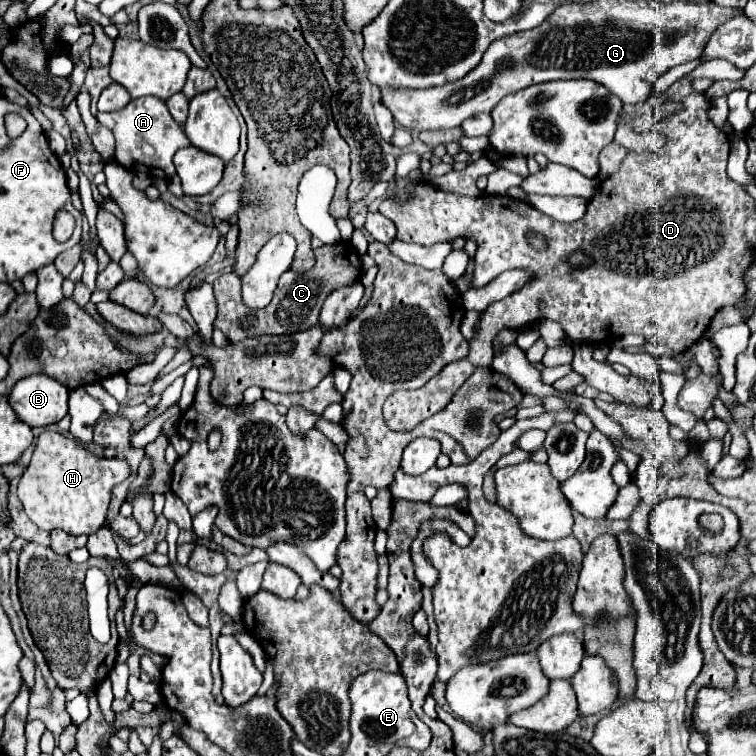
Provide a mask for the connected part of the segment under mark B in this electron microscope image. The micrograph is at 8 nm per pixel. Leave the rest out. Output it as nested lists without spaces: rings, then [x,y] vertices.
[[[38,373],[18,381],[10,393],[16,415],[34,427],[58,423],[68,413],[68,389],[62,383]]]

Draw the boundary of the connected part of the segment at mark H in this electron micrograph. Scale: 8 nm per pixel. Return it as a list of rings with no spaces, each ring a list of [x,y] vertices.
[[[42,431],[36,439],[32,461],[18,483],[18,497],[26,515],[36,521],[40,529],[64,529],[70,535],[92,535],[106,519],[112,485],[128,475],[130,469],[126,461],[94,457],[86,453],[76,439],[62,433]]]

